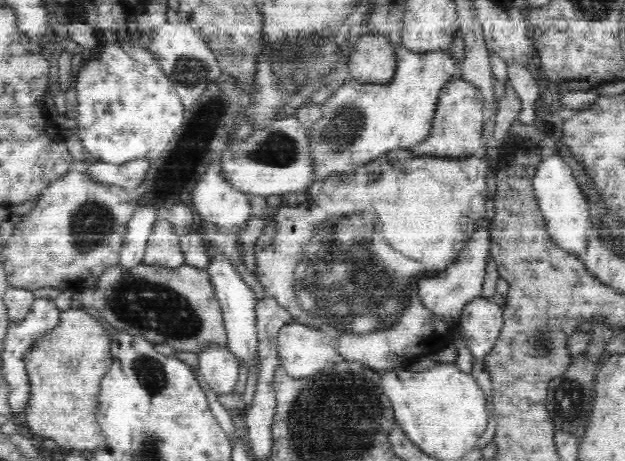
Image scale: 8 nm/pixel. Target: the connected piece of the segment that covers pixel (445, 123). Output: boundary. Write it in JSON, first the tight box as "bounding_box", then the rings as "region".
{"bounding_box":[410,77,484,158],"region":[[[452,77],[440,92],[428,137],[410,150],[416,155],[438,158],[466,158],[481,153],[484,144],[482,140],[484,108],[484,96],[479,88],[461,77]]]}

